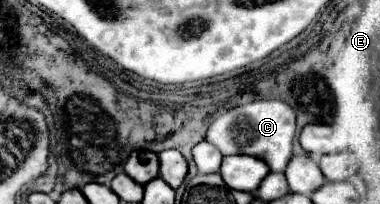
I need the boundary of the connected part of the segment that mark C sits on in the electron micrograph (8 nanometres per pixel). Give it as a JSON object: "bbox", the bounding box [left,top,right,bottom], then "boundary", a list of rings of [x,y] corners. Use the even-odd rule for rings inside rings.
{"bbox":[206,99,296,173],"boundary":[[[278,99],[252,101],[234,107],[212,121],[206,133],[206,141],[216,145],[222,155],[252,155],[268,163],[270,171],[284,173],[292,159],[292,139],[296,131],[296,115],[292,107]]]}

